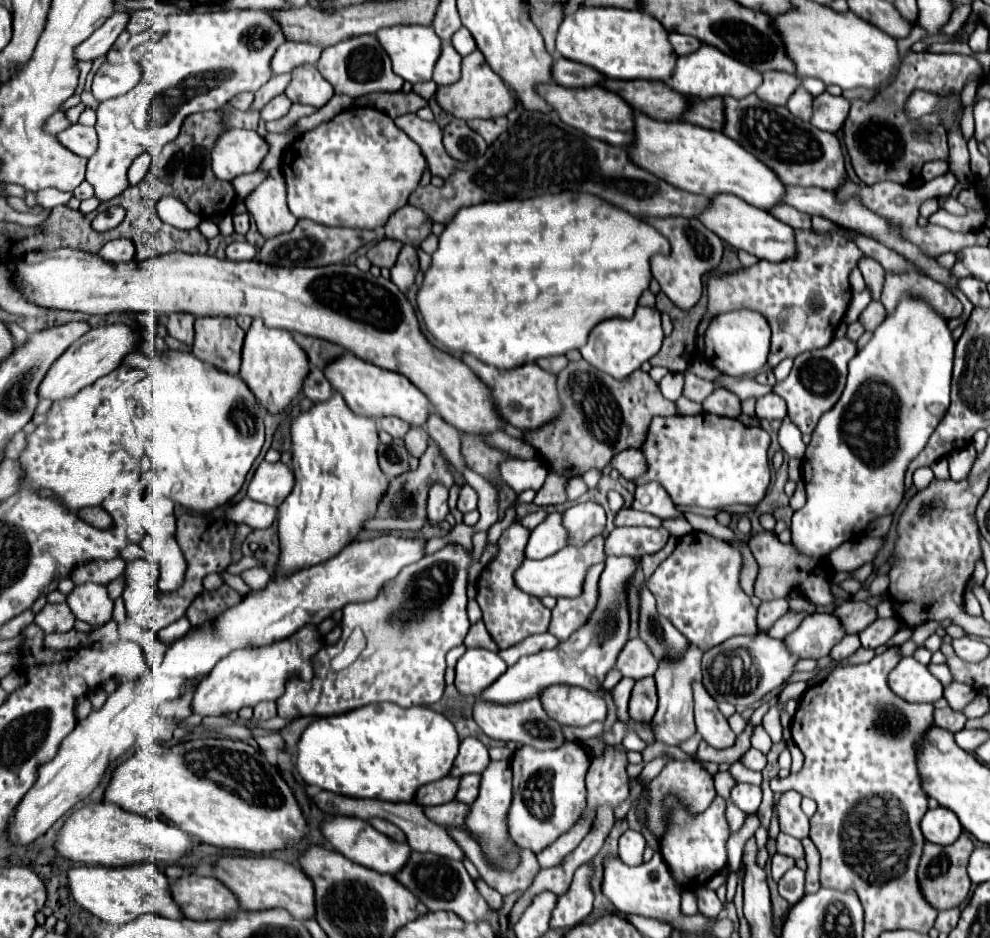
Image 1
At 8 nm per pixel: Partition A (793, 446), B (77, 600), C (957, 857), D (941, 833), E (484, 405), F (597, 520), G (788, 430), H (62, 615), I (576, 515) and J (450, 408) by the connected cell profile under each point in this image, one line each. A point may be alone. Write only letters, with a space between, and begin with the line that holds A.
A G
B
C
D
E J
F I
H

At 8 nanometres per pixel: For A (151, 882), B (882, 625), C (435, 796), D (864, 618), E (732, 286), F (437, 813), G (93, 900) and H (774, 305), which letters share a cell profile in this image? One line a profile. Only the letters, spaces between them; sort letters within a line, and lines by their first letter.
A G
B
C
D
E H
F

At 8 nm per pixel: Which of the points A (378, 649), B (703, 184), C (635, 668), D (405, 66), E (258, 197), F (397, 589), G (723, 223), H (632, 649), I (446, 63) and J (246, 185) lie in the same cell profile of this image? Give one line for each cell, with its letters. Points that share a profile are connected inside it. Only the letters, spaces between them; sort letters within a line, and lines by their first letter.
A F
B
C H
D
E
G
I
J

